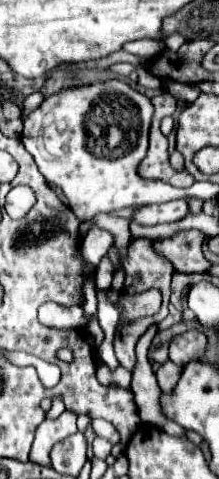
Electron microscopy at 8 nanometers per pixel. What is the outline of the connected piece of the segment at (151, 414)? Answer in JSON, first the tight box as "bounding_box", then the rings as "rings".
{"bounding_box":[131,325,185,434],"rings":[[[152,325],[141,336],[136,345],[137,368],[133,372],[131,392],[135,396],[137,412],[143,424],[151,424],[157,428],[163,428],[167,434],[185,434],[179,424],[169,420],[161,410],[161,388],[157,384],[155,372],[149,364],[148,351],[151,347],[154,336],[157,334],[157,325]]]}

